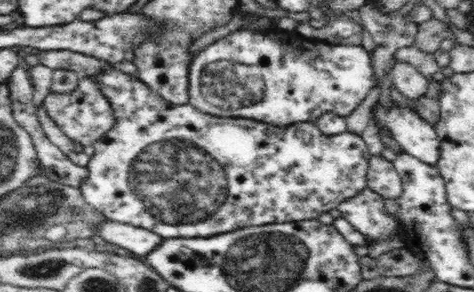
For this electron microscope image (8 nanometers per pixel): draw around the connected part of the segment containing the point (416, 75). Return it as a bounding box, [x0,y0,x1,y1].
[389,60,429,99]

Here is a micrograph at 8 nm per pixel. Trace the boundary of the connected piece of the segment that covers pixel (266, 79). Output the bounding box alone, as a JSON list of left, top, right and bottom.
[188,28,375,128]

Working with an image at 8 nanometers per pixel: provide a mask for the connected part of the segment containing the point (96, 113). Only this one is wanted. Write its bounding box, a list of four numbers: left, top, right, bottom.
[42,76,116,146]

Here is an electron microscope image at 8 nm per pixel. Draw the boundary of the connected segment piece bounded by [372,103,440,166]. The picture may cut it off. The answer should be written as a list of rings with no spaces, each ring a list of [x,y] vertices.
[[[394,103],[392,108],[375,106],[372,113],[378,129],[388,131],[402,152],[431,166],[438,163],[440,142],[435,126],[423,120],[407,105],[396,106]]]

